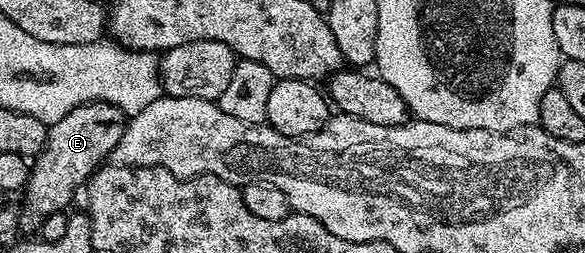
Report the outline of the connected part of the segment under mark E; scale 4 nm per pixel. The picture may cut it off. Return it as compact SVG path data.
M89 102L73 109L64 119L47 129L46 146L31 163L29 182L24 191L27 206L20 210L23 227L37 231L49 214L61 214L74 194L89 181L91 175L110 157L125 130L126 116L107 102Z

